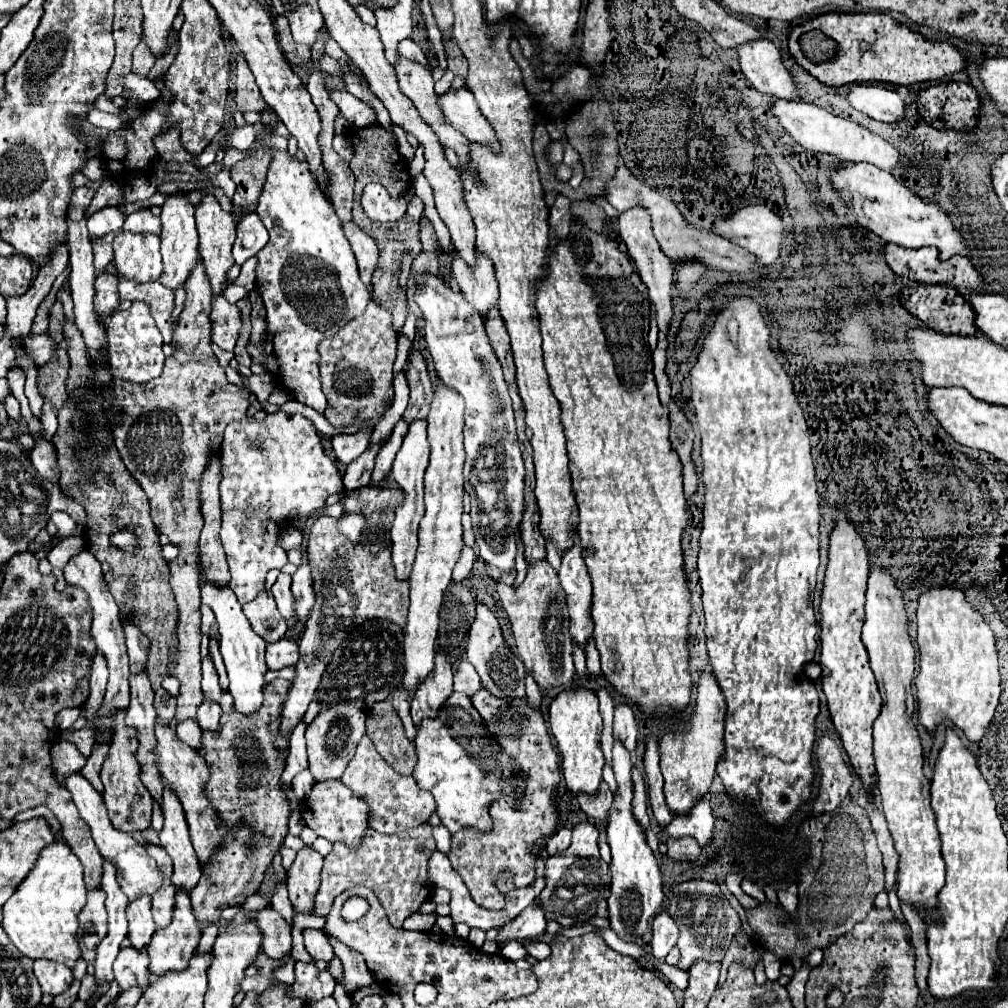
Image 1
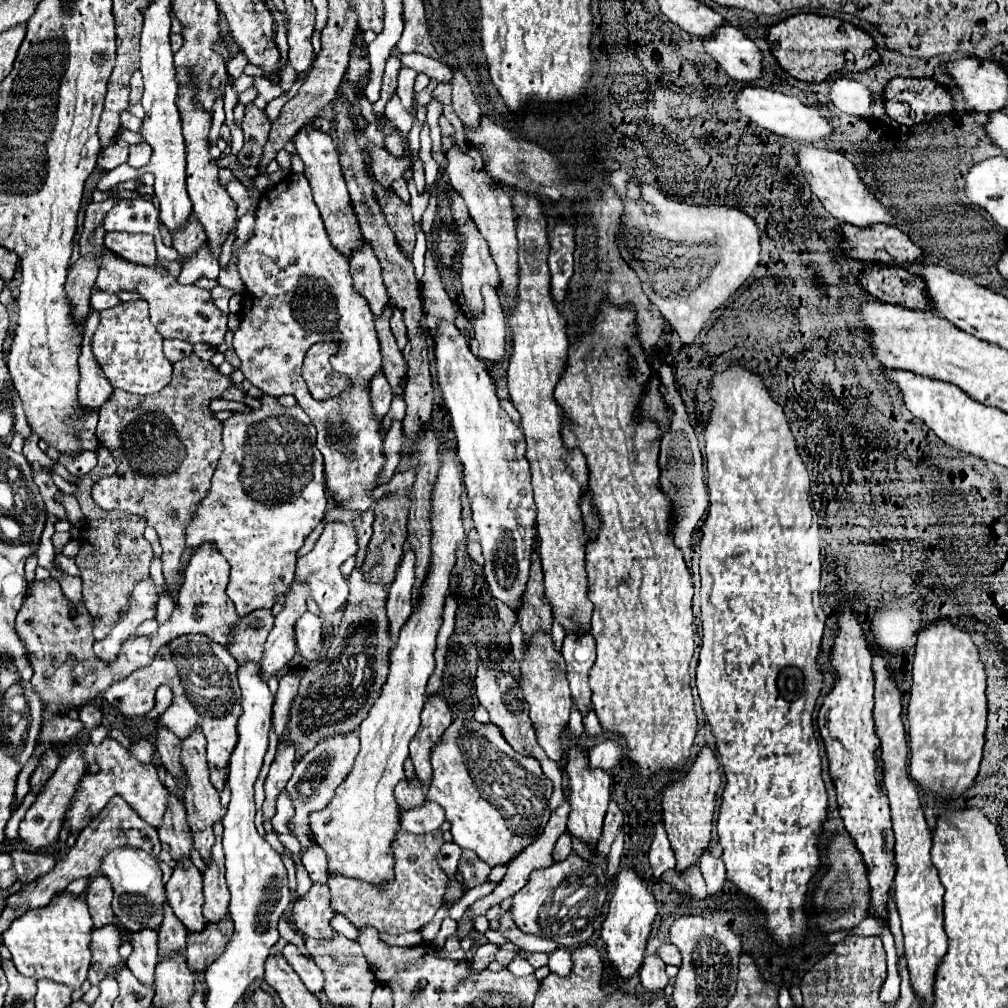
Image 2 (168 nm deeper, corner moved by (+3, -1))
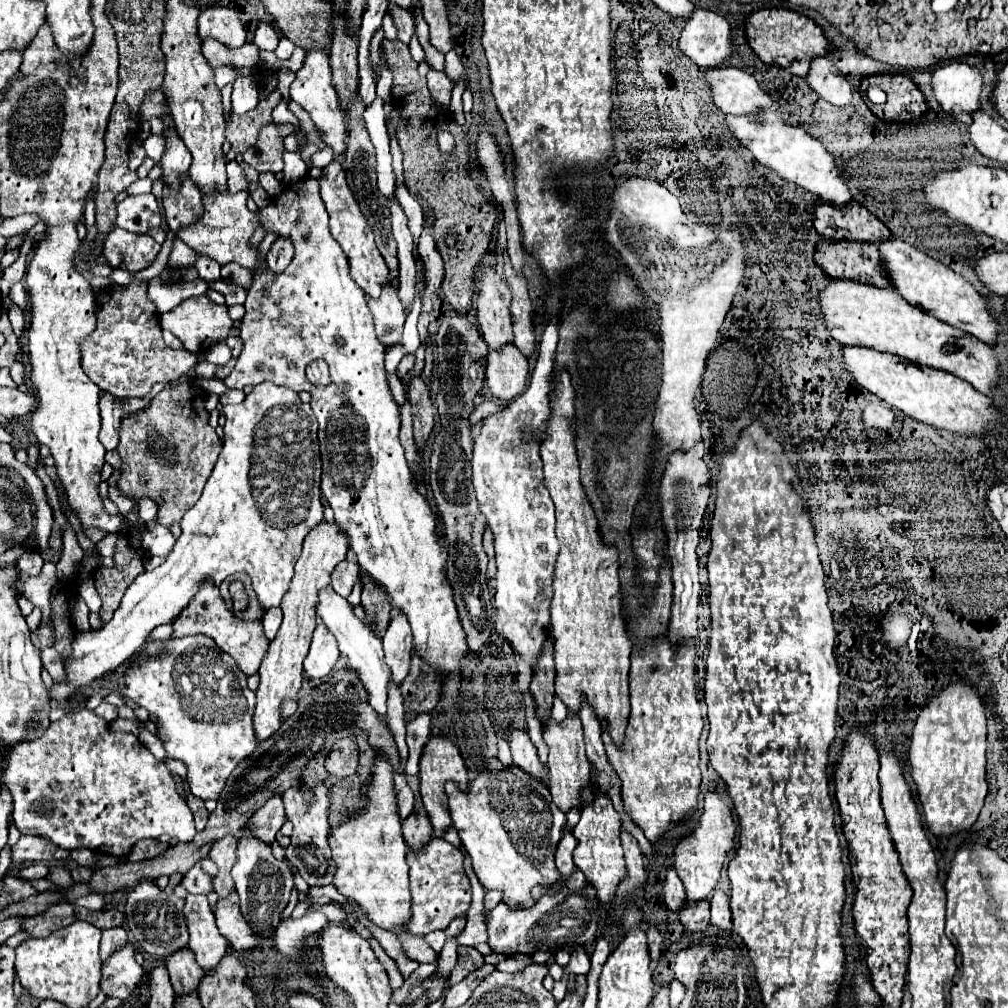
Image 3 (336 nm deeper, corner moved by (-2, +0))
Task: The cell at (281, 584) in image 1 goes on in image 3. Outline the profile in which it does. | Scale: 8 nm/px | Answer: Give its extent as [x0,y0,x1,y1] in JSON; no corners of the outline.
[305,623,341,683]

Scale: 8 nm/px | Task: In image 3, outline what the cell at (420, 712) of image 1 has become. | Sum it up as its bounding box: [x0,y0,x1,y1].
[419,737,469,833]

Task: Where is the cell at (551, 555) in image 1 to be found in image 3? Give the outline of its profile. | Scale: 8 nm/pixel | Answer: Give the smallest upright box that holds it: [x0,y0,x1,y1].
[551,694,567,722]

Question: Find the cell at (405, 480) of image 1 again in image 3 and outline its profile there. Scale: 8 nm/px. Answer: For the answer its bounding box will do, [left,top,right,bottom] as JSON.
[381,613,411,685]

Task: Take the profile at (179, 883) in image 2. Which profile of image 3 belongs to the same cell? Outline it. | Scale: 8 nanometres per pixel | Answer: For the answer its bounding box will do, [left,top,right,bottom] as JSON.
[185,895,229,971]

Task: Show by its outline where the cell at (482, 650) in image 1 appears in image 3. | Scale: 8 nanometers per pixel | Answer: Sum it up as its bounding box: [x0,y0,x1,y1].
[507,731,549,783]

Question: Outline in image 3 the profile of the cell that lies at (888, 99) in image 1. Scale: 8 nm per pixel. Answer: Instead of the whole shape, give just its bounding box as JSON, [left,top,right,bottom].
[805,57,851,105]

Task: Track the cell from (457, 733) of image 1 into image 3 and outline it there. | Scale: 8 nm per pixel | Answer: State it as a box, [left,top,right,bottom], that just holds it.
[447,759,565,909]

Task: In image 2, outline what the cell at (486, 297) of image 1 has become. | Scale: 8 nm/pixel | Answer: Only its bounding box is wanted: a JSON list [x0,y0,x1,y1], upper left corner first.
[472,288,508,364]

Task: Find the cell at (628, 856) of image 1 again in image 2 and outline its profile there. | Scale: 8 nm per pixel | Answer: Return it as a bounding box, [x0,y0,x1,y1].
[602,868,658,978]

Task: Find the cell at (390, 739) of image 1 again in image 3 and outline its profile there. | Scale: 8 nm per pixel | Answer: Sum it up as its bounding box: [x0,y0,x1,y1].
[403,811,433,851]

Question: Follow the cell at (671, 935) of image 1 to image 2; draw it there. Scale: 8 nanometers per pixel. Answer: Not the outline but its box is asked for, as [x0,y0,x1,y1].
[640,952,668,994]

